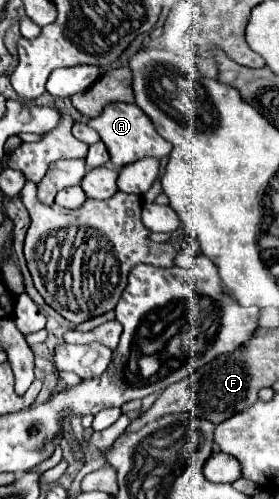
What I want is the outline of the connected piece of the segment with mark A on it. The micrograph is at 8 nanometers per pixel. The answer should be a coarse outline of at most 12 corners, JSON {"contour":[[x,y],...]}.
{"contour":[[136,104],[88,122],[116,168],[164,158],[172,146]]}

